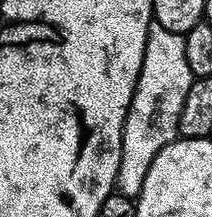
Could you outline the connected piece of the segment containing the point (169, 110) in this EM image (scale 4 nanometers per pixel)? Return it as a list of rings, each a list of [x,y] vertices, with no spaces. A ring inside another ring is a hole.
[[[150,24],[147,42],[143,50],[143,66],[139,70],[139,82],[123,122],[121,139],[121,161],[117,171],[116,191],[123,196],[138,196],[143,190],[143,178],[155,162],[155,154],[171,141],[178,139],[179,114],[183,114],[183,101],[187,90],[191,90],[194,77],[191,66],[187,66],[185,37],[166,27]]]

